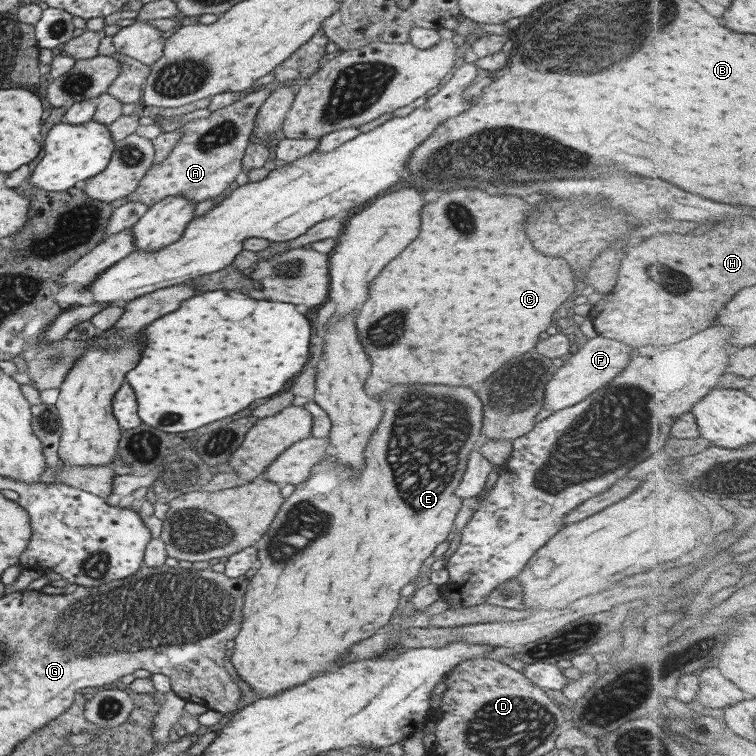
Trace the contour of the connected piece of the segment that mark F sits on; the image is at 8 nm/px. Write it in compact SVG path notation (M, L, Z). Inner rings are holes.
M599 335L581 345L577 352L563 361L563 364L556 368L555 374L545 382L542 408L558 411L577 404L595 390L599 390L629 364L629 352L633 349L627 343Z

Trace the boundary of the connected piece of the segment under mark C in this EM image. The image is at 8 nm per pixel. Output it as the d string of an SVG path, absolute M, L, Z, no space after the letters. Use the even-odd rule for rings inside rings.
M453 190L443 192L435 202L425 204L421 210L421 226L417 238L399 254L395 260L387 262L387 266L379 272L379 276L369 286L369 298L361 306L361 310L354 316L355 330L363 352L369 356L371 362L371 376L365 378L364 390L368 397L383 398L385 390L395 384L443 384L443 386L471 386L475 382L483 382L485 376L499 370L511 358L531 350L539 334L551 324L553 312L565 303L568 303L570 294L575 290L576 281L573 270L567 268L567 262L561 258L543 258L539 252L531 252L531 244L525 238L523 220L531 212L527 204L513 196L489 196L481 190Z

